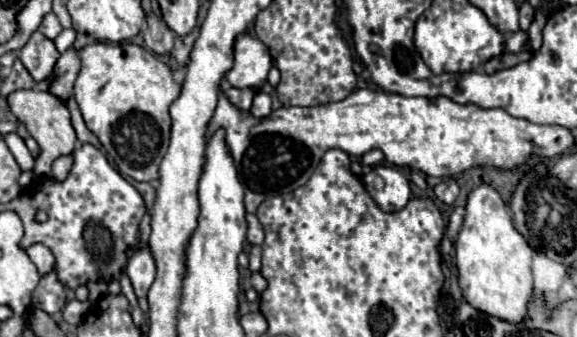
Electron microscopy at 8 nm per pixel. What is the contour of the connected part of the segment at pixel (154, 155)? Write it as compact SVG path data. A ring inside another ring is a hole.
M93 43L79 51L83 67L75 81L75 99L83 113L87 127L99 137L107 151L107 157L115 163L121 175L135 181L155 181L159 179L159 163L169 145L171 117L169 105L179 97L181 85L173 79L173 69L165 65L155 53L147 51L135 43Z

